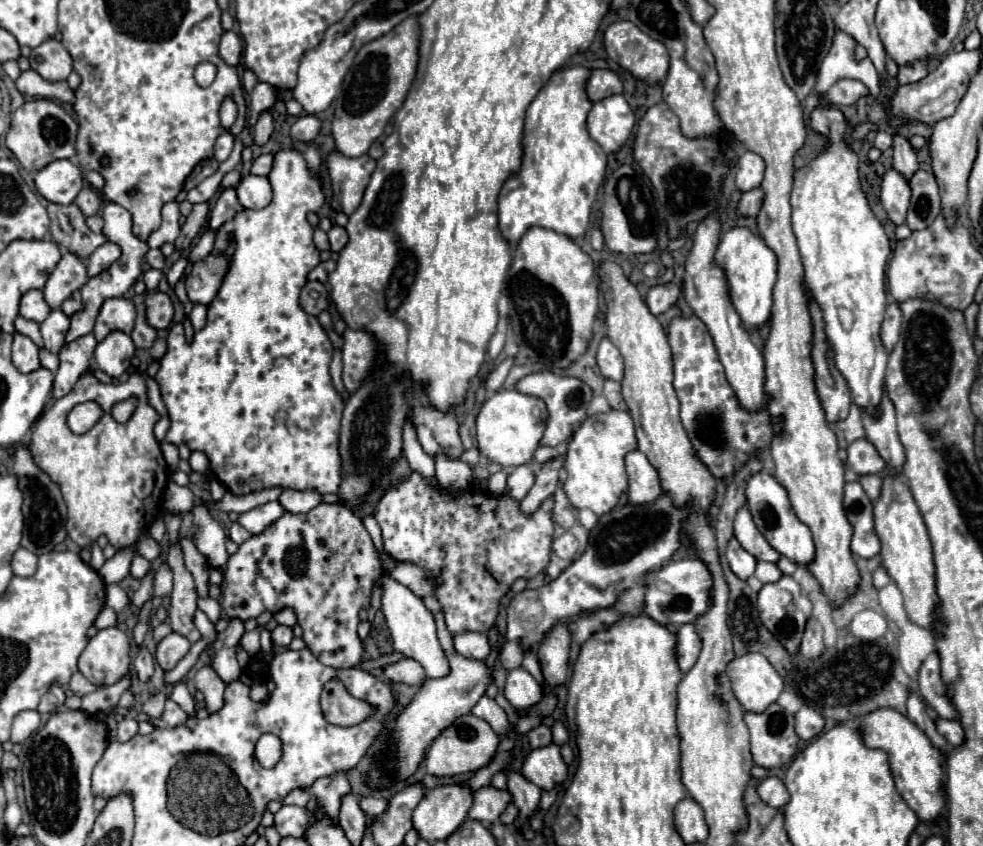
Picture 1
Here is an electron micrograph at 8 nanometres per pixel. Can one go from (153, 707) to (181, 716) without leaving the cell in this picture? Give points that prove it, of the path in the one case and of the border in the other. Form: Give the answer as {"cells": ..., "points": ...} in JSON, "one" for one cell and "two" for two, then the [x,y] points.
{"cells":"two","points":[[159,720],[161,718],[161,715],[163,714],[164,706],[168,698]]}

